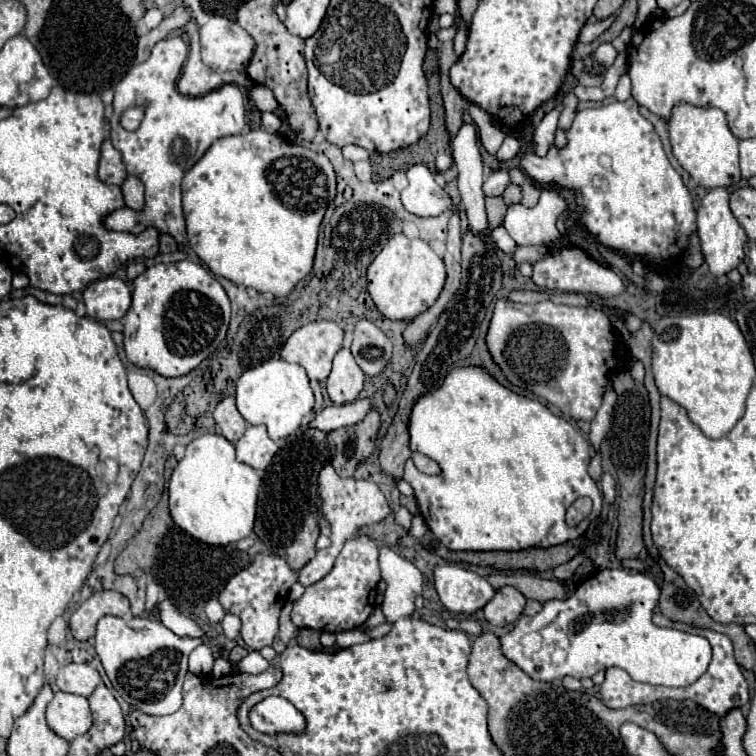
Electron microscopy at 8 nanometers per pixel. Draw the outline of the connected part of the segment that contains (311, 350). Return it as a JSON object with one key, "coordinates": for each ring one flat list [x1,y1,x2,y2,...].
{"coordinates":[[319,320,301,326,293,332,283,350,285,362,301,364,311,380,325,380,331,372,331,360,343,346,343,330,329,320]]}

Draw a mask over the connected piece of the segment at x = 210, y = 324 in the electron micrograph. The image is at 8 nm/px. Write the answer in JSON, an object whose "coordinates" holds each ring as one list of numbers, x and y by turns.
{"coordinates":[[189,260,173,264,155,264,133,280,131,308,123,318,127,360,133,362,137,368,155,370,165,378,185,376,193,368,197,368,207,356,211,356,215,348,225,340,229,318,231,318,229,298,219,280,203,264,193,264]]}

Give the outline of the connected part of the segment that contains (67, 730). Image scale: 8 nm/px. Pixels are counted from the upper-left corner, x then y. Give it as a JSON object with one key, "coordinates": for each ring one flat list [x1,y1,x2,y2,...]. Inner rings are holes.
{"coordinates":[[55,692,47,706,47,722,49,728,67,742,85,734,91,728,91,710,87,698,69,692]]}

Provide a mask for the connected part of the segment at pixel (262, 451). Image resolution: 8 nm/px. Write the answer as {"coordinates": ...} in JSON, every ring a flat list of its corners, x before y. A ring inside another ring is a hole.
{"coordinates":[[249,426,245,436,235,444,235,450,239,462,263,472,271,464,279,446,267,436,265,426]]}

